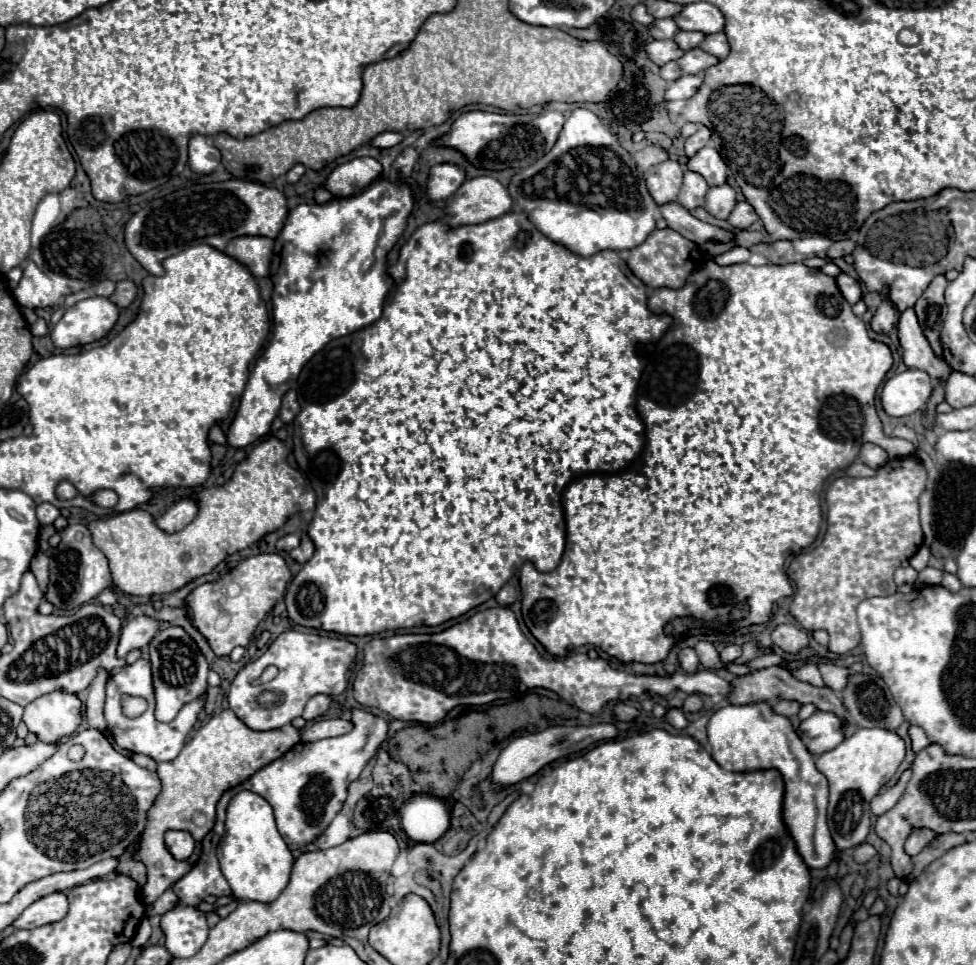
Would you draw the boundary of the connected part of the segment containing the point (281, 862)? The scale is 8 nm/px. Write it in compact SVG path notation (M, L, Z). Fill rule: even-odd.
M243 790L231 798L225 820L225 836L217 846L217 860L233 896L239 900L271 902L287 886L295 858L275 826L273 808L263 796Z

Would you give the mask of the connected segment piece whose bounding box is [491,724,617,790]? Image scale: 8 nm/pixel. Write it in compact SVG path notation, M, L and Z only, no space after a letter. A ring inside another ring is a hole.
M595 724L595 726L551 726L551 728L535 732L535 734L513 738L501 750L499 758L493 764L491 786L493 786L493 790L501 790L505 786L513 786L517 782L521 782L521 780L537 774L549 762L555 762L559 758L583 752L591 744L603 742L603 740L613 740L615 736L617 736L617 730L615 730L613 724Z

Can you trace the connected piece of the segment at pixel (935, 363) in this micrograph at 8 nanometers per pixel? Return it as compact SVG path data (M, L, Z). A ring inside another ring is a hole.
M907 308L901 312L897 322L897 334L903 346L903 362L909 368L925 370L929 376L935 376L941 380L945 380L951 374L951 368L947 366L947 362L933 354L925 334L921 332L921 326L917 322L913 308Z

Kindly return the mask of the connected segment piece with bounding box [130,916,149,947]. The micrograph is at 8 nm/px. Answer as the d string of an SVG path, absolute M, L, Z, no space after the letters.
M144 916L141 920L136 933L132 940L130 941L130 944L132 947L143 947L147 942L149 938L149 925L145 923L145 918L148 918L147 916Z

